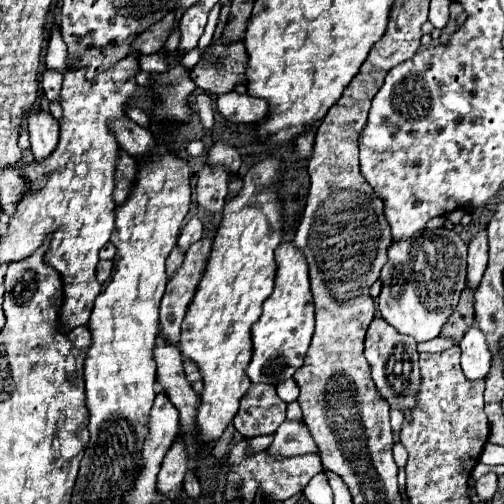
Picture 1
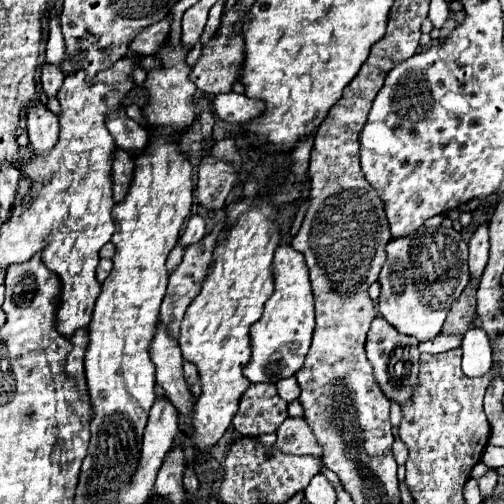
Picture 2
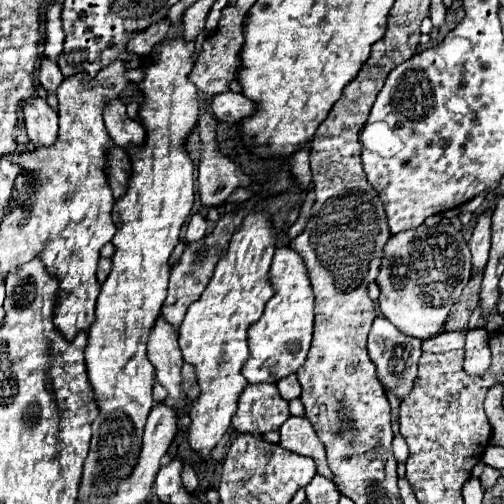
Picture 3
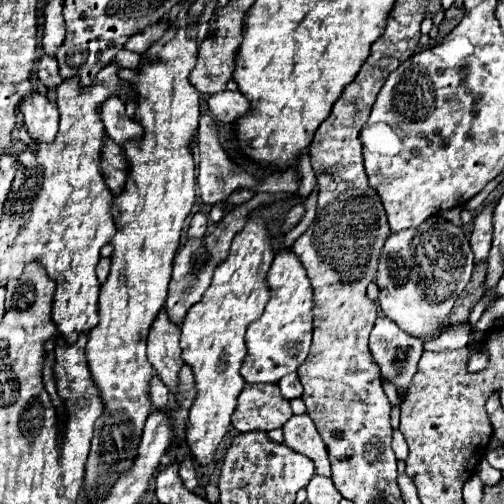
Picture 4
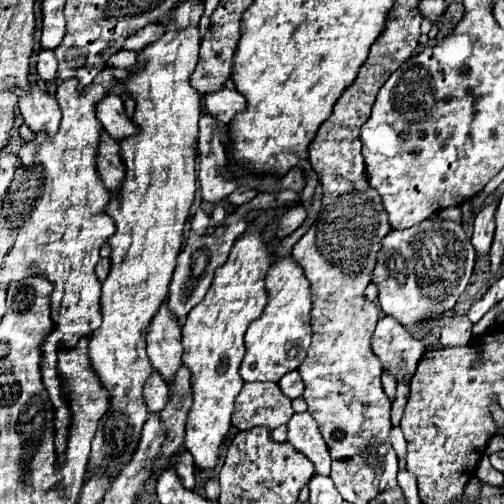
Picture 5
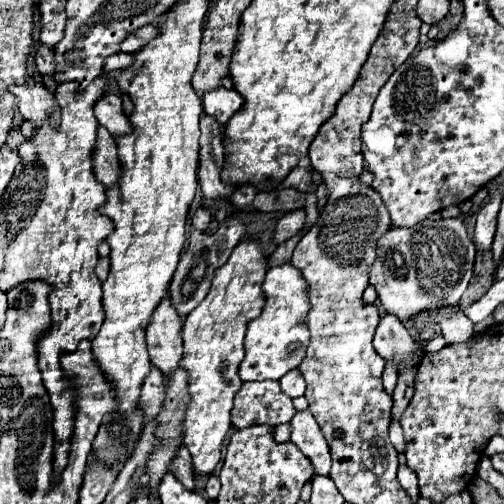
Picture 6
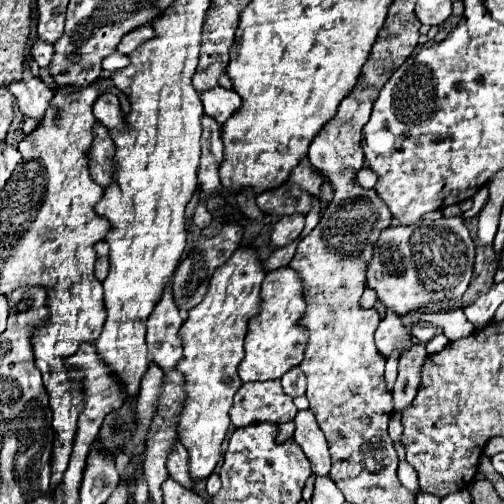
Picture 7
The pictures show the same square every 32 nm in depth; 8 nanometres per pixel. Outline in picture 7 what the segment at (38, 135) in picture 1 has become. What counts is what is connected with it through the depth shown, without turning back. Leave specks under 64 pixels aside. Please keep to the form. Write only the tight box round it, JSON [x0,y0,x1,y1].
[8,74,54,122]

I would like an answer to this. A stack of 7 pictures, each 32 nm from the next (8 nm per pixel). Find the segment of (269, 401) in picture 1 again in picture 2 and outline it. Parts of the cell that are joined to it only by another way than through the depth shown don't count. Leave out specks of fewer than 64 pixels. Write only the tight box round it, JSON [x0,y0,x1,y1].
[234,384,288,438]

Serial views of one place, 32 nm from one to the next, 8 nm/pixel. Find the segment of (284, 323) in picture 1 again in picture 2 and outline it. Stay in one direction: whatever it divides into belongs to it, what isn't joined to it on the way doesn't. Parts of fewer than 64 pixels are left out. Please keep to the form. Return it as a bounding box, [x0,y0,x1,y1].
[244,244,314,384]

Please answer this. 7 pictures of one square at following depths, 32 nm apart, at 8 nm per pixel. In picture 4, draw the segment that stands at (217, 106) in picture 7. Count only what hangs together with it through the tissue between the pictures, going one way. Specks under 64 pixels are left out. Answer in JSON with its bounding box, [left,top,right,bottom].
[208,90,250,122]

